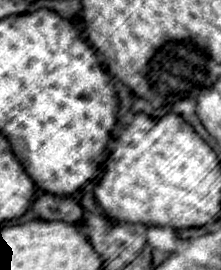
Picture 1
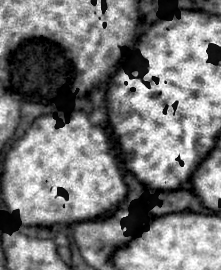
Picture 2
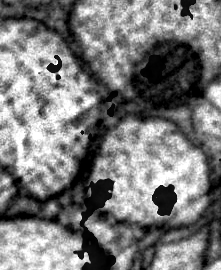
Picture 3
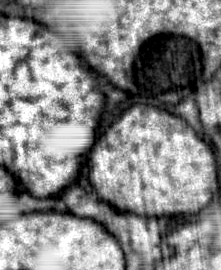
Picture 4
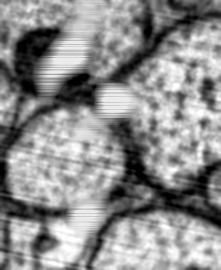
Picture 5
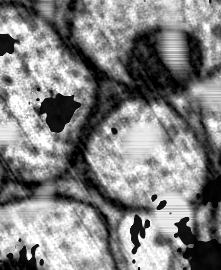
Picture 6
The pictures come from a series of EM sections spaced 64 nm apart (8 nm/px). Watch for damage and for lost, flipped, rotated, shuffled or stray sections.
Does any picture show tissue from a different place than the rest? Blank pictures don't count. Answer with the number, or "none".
none

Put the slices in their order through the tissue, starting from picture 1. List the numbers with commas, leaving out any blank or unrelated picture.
1, 2, 3, 4, 5, 6

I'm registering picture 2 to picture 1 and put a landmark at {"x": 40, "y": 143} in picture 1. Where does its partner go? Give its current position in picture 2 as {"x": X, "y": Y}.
{"x": 182, "y": 138}

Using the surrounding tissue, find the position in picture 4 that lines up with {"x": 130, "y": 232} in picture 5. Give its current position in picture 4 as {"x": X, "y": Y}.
{"x": 90, "y": 232}

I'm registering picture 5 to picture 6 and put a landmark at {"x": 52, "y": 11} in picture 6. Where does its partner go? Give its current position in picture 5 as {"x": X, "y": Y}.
{"x": 166, "y": 18}

